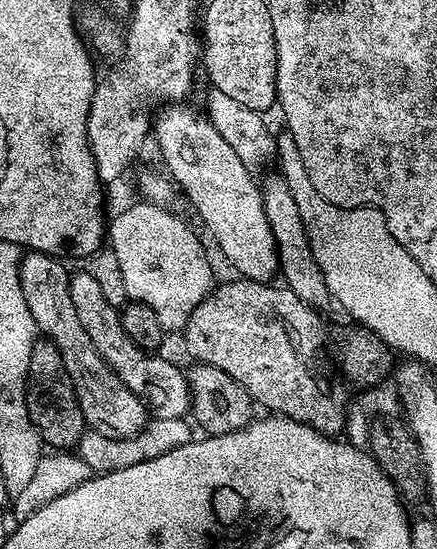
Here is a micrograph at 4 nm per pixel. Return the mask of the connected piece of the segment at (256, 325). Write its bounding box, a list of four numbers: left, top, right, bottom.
[183,276,347,435]

